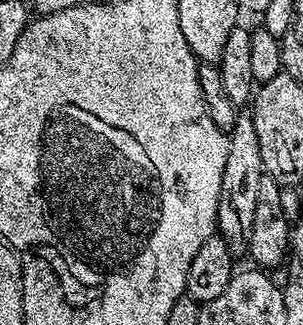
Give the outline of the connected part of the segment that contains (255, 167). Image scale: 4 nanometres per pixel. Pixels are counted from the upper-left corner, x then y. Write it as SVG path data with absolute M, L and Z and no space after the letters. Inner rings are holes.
M248 112L237 113L228 140L226 168L222 168L222 188L218 192L216 209L218 237L227 244L233 255L248 254L248 241L254 224L254 204L258 204L258 184L265 175L262 148L258 148L258 132L255 131L252 115Z

